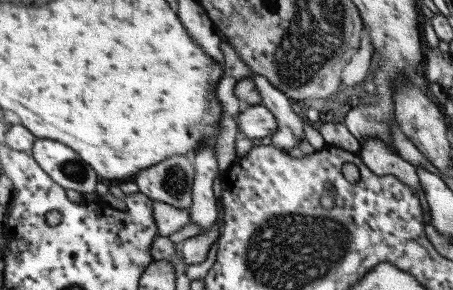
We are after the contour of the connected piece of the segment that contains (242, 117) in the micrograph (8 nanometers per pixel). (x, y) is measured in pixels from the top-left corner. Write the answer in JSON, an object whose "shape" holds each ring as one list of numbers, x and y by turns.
{"shape":[[262,103,238,113,236,123,238,123,238,131,244,133,248,139,268,141,268,137,272,137,278,131,276,117]]}

